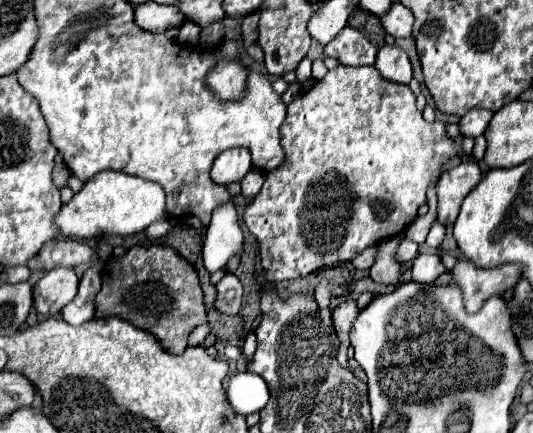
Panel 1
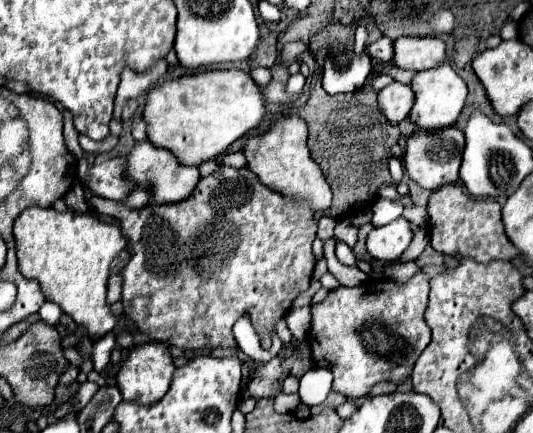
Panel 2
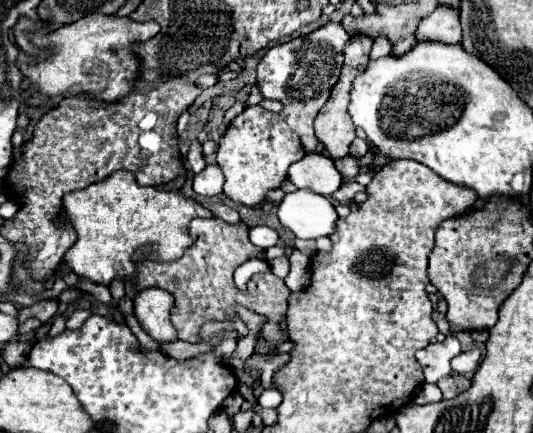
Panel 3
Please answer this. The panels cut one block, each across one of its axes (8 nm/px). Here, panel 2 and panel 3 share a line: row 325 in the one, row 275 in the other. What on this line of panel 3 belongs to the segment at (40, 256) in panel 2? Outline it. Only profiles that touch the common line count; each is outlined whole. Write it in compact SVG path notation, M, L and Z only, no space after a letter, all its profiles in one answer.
M114 172L98 184L66 194L60 214L58 218L68 222L76 232L76 244L64 256L68 268L72 268L76 276L104 286L118 276L134 274L132 254L140 246L150 244L162 262L180 258L184 248L192 244L192 238L186 234L190 220L212 218L210 210L192 198L184 198L180 192L160 192L138 186L130 172Z

